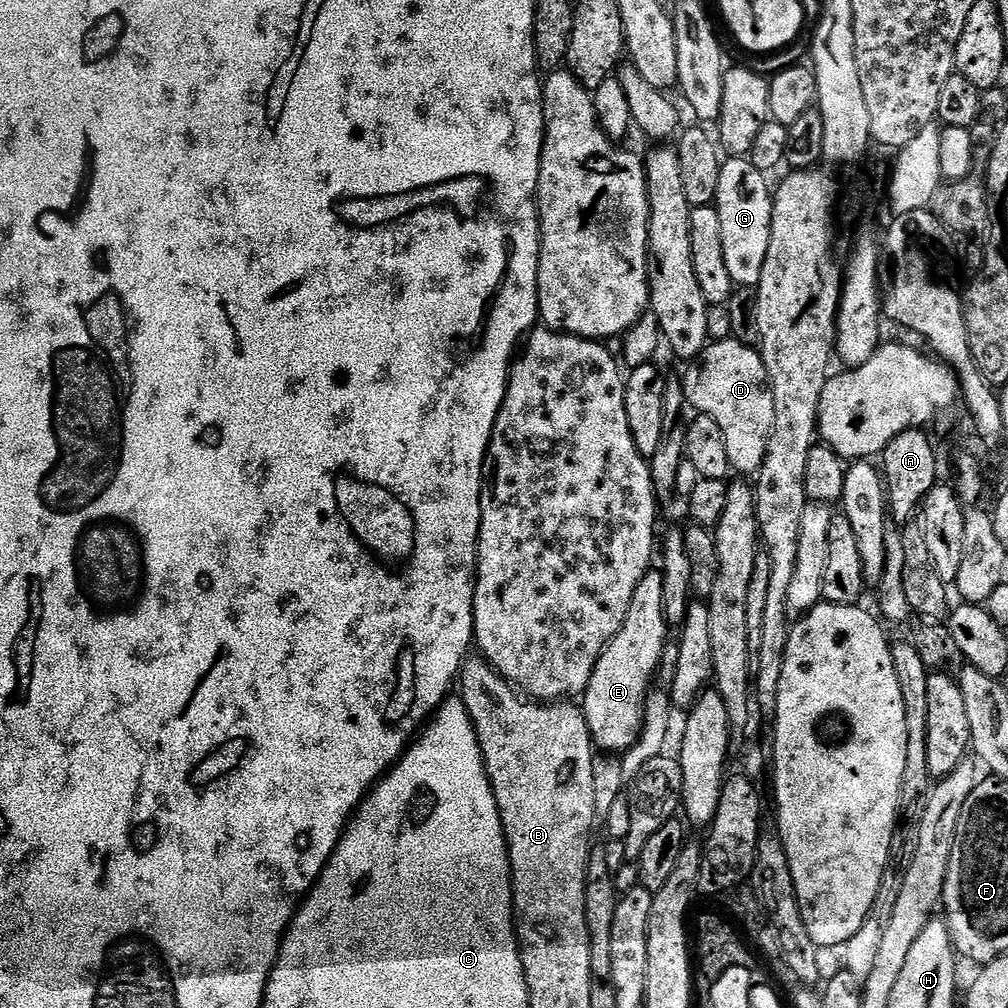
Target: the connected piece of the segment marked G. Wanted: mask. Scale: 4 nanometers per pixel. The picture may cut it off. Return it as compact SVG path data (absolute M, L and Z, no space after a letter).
M728 158L721 163L714 206L722 221L722 255L726 258L726 270L730 270L733 285L755 289L760 283L762 266L766 266L766 250L770 250L773 195L769 177L755 169L748 158Z

